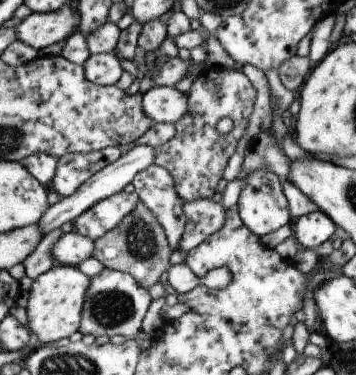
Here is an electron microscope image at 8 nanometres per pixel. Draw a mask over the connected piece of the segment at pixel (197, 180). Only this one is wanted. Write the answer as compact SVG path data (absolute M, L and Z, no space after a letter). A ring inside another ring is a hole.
M204 68L192 81L187 95L188 112L174 123L174 137L154 147L154 165L166 169L174 181L174 190L183 203L211 198L222 177L223 170L243 136L256 91L243 73L236 69ZM223 118L232 121L232 130L226 135L216 131L216 123Z

